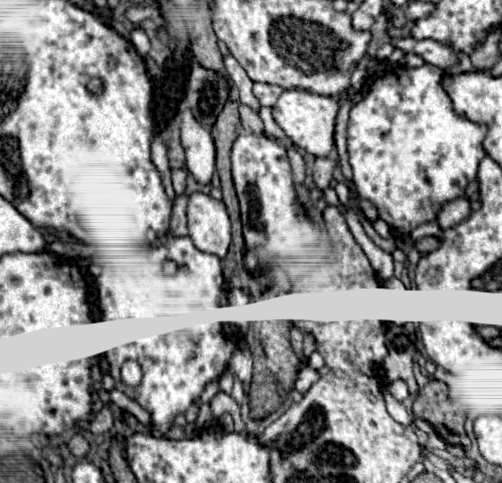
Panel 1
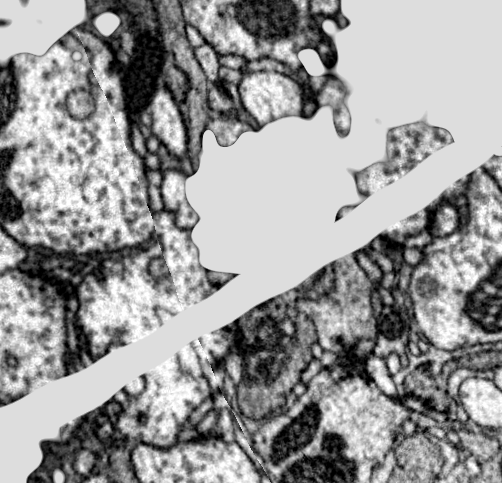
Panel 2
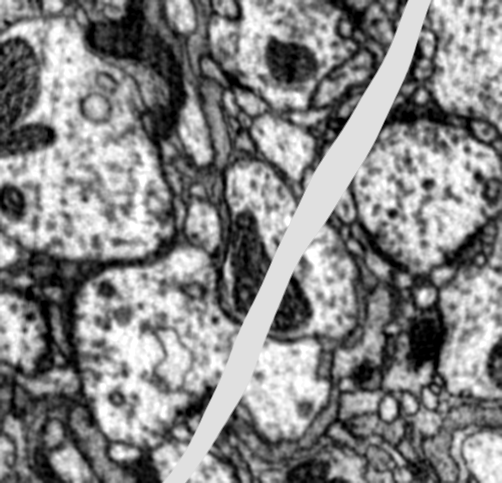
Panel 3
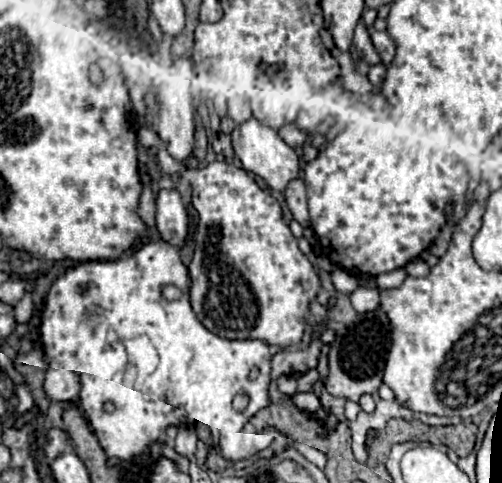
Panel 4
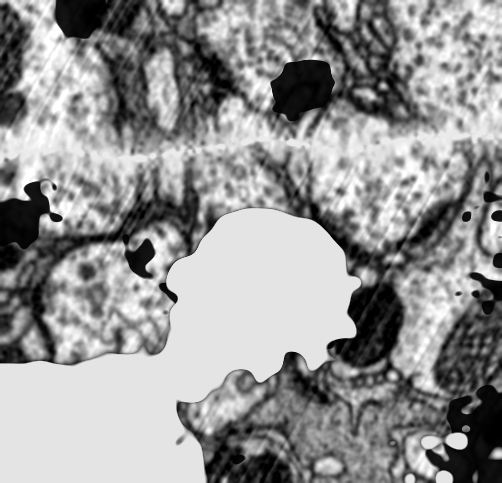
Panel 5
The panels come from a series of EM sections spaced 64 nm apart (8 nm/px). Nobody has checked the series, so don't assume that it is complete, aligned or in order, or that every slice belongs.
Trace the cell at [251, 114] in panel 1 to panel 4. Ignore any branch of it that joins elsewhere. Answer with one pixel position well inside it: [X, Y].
[221, 145]

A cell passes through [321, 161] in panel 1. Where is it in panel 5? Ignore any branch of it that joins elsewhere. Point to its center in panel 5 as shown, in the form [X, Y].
[298, 168]

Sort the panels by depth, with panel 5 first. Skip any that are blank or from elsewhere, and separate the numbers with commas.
5, 4, 3, 2, 1

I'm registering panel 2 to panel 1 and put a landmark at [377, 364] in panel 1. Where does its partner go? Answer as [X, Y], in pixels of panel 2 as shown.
[371, 348]

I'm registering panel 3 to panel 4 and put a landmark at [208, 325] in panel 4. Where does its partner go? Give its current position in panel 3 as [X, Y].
[238, 317]

